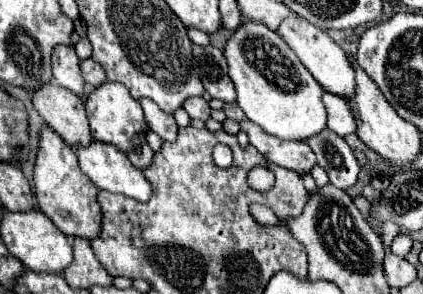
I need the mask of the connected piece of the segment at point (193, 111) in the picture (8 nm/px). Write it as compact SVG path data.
M201 96L187 98L187 102L183 102L183 108L185 108L185 112L187 112L191 118L199 118L199 120L207 120L209 114L211 114L211 108L209 108L207 100L203 100Z

